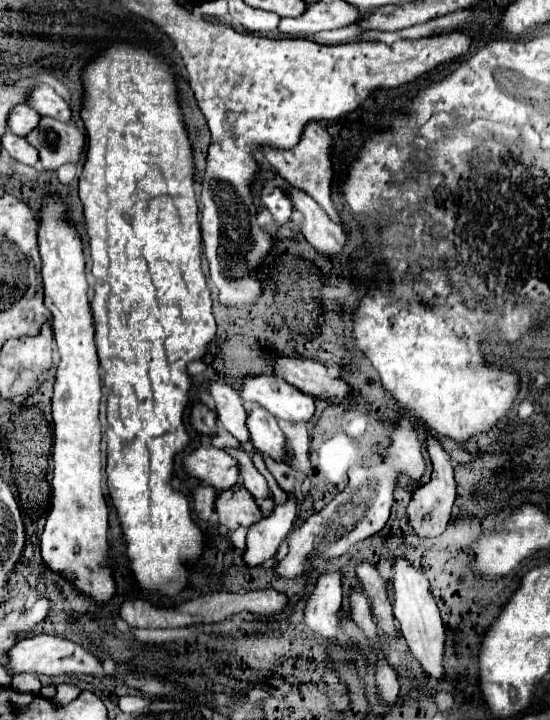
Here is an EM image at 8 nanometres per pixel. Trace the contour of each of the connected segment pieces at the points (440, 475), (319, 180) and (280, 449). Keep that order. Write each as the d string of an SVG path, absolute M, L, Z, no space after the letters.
M429 439L427 445L427 453L431 457L433 463L433 473L431 473L431 481L423 487L417 487L413 493L413 499L407 507L407 515L409 515L409 523L413 525L413 529L421 535L421 537L437 537L445 531L449 519L451 519L451 507L455 501L455 479L453 479L453 465L449 455L445 453L445 449L441 447L439 441Z
M309 121L303 129L303 135L299 143L293 149L273 149L273 147L259 147L259 151L265 155L269 165L285 177L287 183L293 187L299 187L301 191L309 193L325 211L337 221L337 209L331 203L331 179L333 179L333 165L331 165L331 135L315 121Z
M255 407L247 415L247 429L251 443L257 451L271 455L273 459L283 459L285 455L285 435L279 429L273 415L267 415L261 407Z

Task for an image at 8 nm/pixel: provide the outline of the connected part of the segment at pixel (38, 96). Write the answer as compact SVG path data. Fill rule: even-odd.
M35 83L31 89L31 103L29 103L39 115L43 117L53 117L63 123L69 123L71 119L71 109L69 105L45 83Z

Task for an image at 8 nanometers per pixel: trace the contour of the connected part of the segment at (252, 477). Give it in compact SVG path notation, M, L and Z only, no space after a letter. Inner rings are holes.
M225 447L225 451L237 461L239 465L239 479L243 483L243 487L255 497L255 499L265 499L271 495L265 477L255 469L255 465L251 463L251 457L243 451L237 451L233 447Z

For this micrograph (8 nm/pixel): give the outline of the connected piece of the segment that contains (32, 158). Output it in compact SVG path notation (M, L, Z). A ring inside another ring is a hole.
M13 133L3 135L3 149L5 149L15 161L25 163L25 165L35 165L37 159L39 159L37 149L35 149L25 137L19 137L19 135L13 135Z

